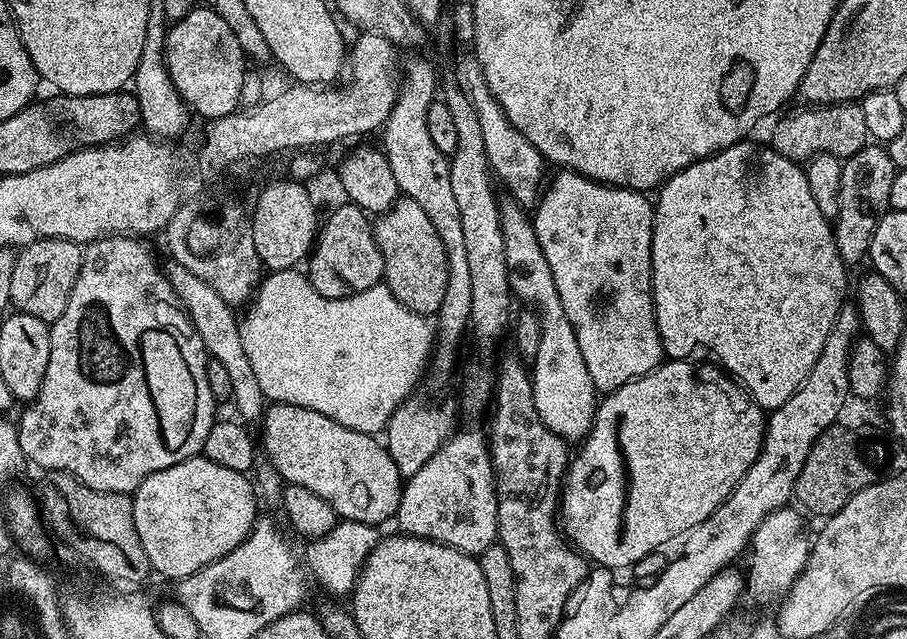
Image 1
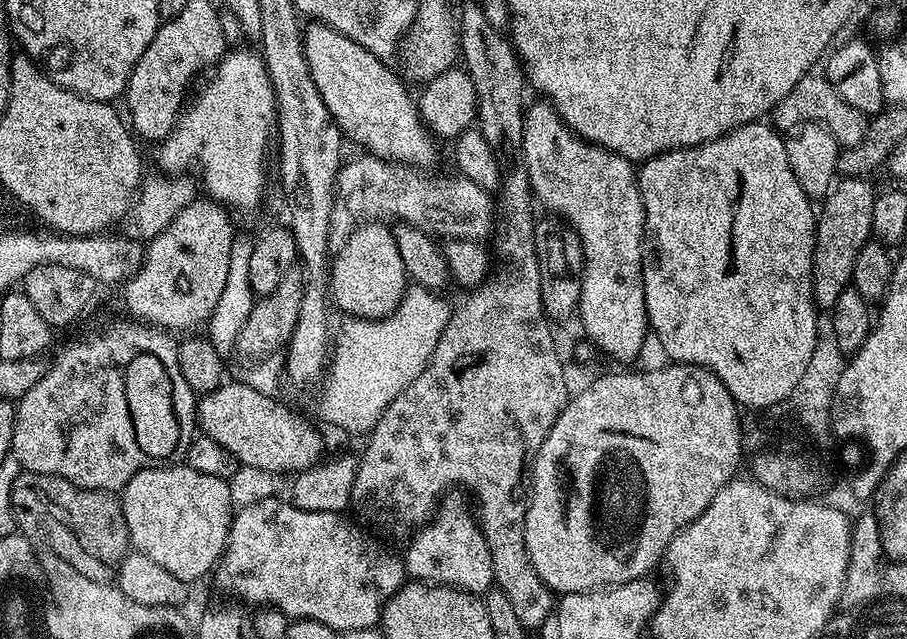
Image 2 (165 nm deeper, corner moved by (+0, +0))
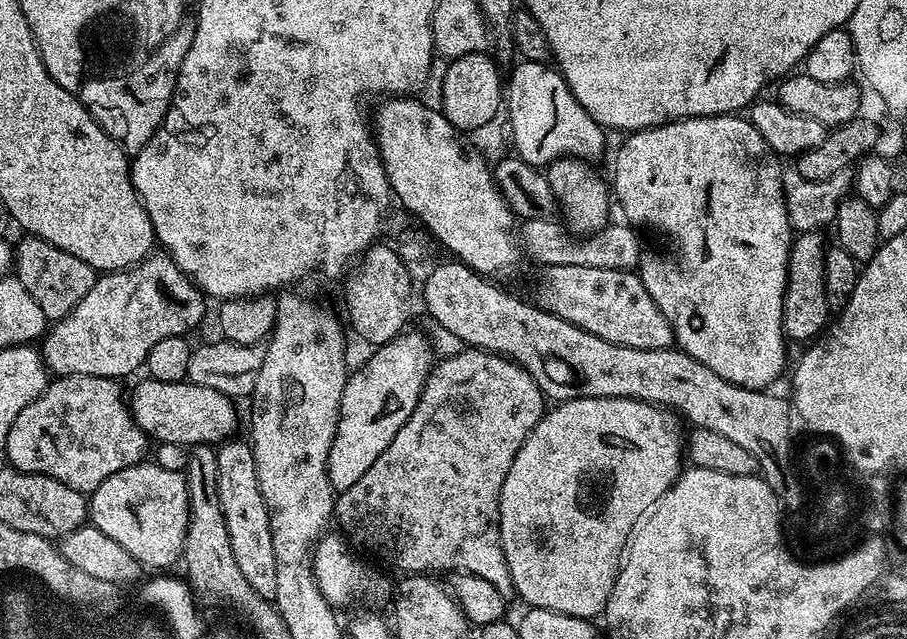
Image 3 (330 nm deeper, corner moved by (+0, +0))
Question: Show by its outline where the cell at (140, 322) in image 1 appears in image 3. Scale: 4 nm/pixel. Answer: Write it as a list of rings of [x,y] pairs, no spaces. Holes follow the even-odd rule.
[[[57,376],[49,383],[48,389],[38,399],[30,402],[14,418],[8,435],[7,463],[19,472],[33,472],[54,478],[66,486],[85,494],[91,494],[110,474],[126,470],[145,459],[144,451],[150,448],[149,437],[137,426],[132,417],[126,388],[119,379],[111,380],[105,376]]]

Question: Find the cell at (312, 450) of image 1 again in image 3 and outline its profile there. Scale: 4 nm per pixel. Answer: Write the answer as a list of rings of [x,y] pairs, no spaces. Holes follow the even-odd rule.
[[[144,378],[144,381],[137,386],[136,389],[131,389],[130,392],[130,407],[132,410],[132,417],[136,419],[136,424],[143,431],[145,436],[149,438],[155,438],[161,444],[183,444],[185,446],[191,446],[193,444],[211,444],[213,446],[219,445],[221,442],[226,441],[233,435],[232,432],[236,428],[236,408],[234,405],[233,397],[222,394],[218,390],[210,390],[210,386],[198,386],[191,382],[158,382],[151,378]]]

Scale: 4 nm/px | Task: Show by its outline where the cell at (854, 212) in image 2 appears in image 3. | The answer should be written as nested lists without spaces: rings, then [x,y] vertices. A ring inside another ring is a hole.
[[[801,232],[792,241],[788,259],[788,281],[782,306],[782,326],[784,335],[789,341],[811,342],[825,331],[829,323],[830,309],[826,298],[826,278],[824,277],[826,243],[824,244],[822,237],[820,232]]]

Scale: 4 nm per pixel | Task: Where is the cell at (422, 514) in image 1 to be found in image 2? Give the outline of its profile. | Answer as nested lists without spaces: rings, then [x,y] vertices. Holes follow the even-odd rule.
[[[452,495],[441,499],[436,515],[407,541],[408,549],[402,552],[404,567],[407,575],[416,582],[461,588],[473,594],[487,593],[494,584],[488,543],[480,533],[480,525],[470,504],[468,509],[462,497]]]

